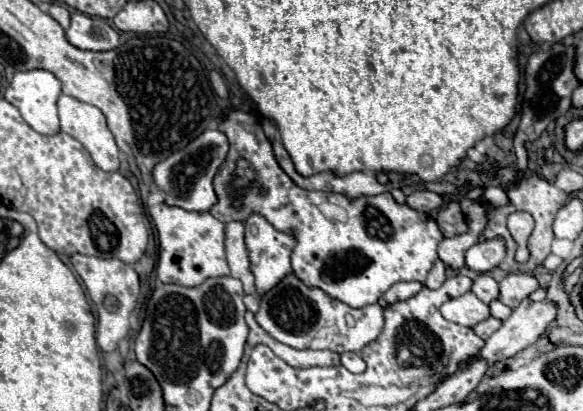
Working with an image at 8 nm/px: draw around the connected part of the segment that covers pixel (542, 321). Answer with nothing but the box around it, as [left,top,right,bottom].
[466,299,556,365]

